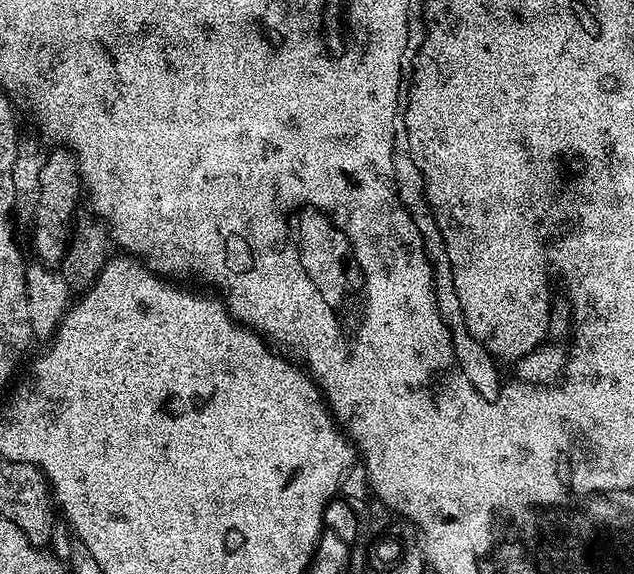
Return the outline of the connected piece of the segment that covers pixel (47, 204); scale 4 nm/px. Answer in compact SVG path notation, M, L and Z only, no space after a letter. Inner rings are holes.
M57 147L45 159L43 175L39 183L39 207L35 207L35 219L31 226L33 249L40 264L50 267L60 266L69 246L69 236L73 234L77 200L82 200L83 186L81 174L77 171L77 158L70 150Z

